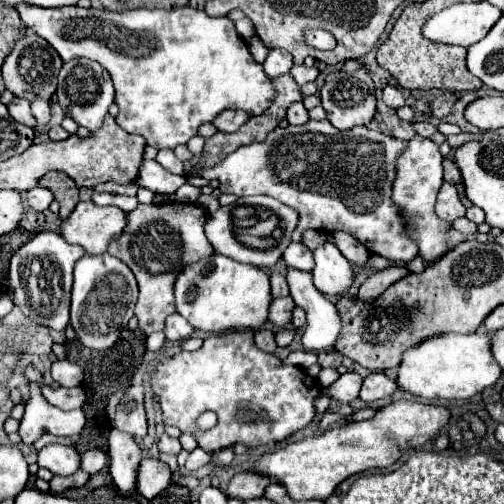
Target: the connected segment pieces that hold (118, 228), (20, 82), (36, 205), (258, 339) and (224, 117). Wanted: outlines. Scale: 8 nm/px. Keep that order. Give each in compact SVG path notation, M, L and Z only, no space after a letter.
M78 202L70 218L62 222L62 236L66 242L82 246L88 254L104 254L108 244L120 238L126 222L126 212L118 206Z
M28 30L26 36L22 40L18 40L14 44L12 52L6 56L6 60L2 64L2 78L4 78L6 88L18 98L26 98L30 102L34 102L36 98L50 100L58 86L60 68L62 68L60 54L56 54L56 50L52 50L52 46L44 38L40 38L38 34Z
M36 186L36 188L32 188L32 190L26 192L26 200L28 200L28 204L30 204L34 210L44 212L44 210L50 206L50 202L54 200L54 196L52 196L52 192L50 192L48 188Z
M258 330L258 332L254 332L254 342L264 352L274 352L276 350L274 334L270 330Z
M226 110L226 112L220 112L212 124L216 126L218 132L234 132L238 130L244 122L248 120L248 114L244 114L242 110Z

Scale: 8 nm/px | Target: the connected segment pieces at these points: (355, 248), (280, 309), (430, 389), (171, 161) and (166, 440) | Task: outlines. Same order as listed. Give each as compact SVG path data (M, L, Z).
M334 232L334 234L328 234L328 240L332 244L338 246L338 250L356 266L364 266L366 260L370 258L370 252L366 250L366 246L362 242L358 242L354 236L350 234L344 234L344 232Z
M288 296L288 298L276 298L276 300L272 300L272 304L270 304L270 322L272 324L276 324L276 326L280 326L280 328L284 328L284 326L288 326L290 324L290 320L292 320L292 310L296 308L296 304L294 304L294 300Z
M486 332L442 334L408 348L398 366L398 388L426 400L466 400L492 386L500 378L500 366L492 360Z
M158 150L158 156L156 156L156 162L160 162L166 170L174 172L174 174L186 174L184 168L182 168L182 162L174 156L172 150Z
M164 434L164 436L160 438L158 448L160 448L160 452L166 452L166 454L178 454L178 452L182 450L178 438L172 438L172 436L168 436L168 434Z

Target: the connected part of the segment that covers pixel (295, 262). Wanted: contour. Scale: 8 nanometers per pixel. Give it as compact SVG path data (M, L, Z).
M292 242L286 248L284 262L286 262L286 266L292 266L292 268L298 268L298 270L304 270L304 272L312 272L312 266L314 266L312 252L302 242Z

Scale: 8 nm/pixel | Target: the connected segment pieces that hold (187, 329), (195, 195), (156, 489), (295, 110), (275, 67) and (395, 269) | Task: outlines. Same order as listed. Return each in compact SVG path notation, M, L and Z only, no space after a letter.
M170 314L166 318L166 326L164 326L166 340L170 340L170 342L182 342L182 340L190 338L192 332L194 332L194 328L180 314Z
M182 184L178 190L176 190L176 200L178 202L196 202L198 198L200 198L200 188L196 188L196 186L192 186L192 184Z
M142 458L138 470L138 494L142 494L148 500L156 498L170 484L170 476L172 470L168 468L168 464L154 458Z
M292 104L290 108L288 108L288 122L290 124L306 124L308 122L308 110L304 108L304 104Z
M280 48L270 50L270 54L264 62L264 72L270 78L278 78L282 74L288 74L290 68L292 68L292 54L288 54L286 50L280 50Z
M392 266L392 268L386 268L386 270L380 270L376 272L374 276L370 276L358 290L358 300L362 302L374 302L390 284L398 282L400 278L408 276L410 272L404 268L404 266Z

